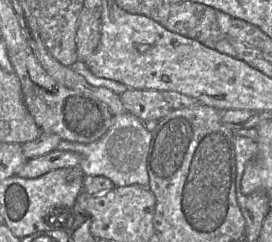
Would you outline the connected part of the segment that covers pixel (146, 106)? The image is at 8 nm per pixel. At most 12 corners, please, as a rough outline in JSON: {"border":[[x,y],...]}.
{"border":[[129,88],[126,111],[142,122],[172,110],[161,91]]}

